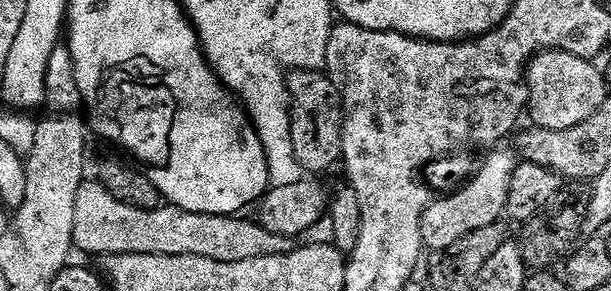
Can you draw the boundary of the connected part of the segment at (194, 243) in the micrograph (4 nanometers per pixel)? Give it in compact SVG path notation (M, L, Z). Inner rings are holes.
M86 178L82 180L79 186L79 194L75 194L75 222L73 223L73 246L79 253L86 252L89 256L98 256L104 258L107 256L114 256L115 254L163 254L164 256L178 256L179 254L191 254L199 258L215 258L215 262L247 262L255 258L267 258L268 256L276 256L278 258L285 258L290 255L289 252L293 248L294 241L283 234L273 234L271 230L267 230L263 225L258 224L256 219L249 218L249 220L241 220L245 218L238 218L237 216L212 216L211 214L195 214L188 212L182 208L174 208L172 206L162 206L159 208L136 208L130 204L125 204L119 198L115 198L115 194L111 194L106 188L97 180Z

